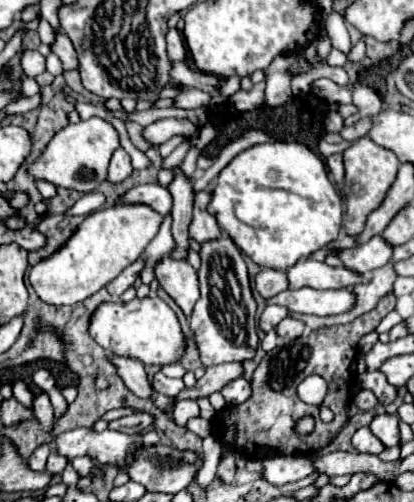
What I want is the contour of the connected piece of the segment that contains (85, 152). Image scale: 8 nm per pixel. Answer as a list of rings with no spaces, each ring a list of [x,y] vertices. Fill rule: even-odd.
[[[101,118],[81,120],[55,132],[55,136],[47,142],[45,150],[41,152],[41,156],[27,166],[27,172],[35,180],[45,180],[69,190],[91,192],[105,180],[109,158],[117,148],[119,148],[119,134],[109,122]]]

